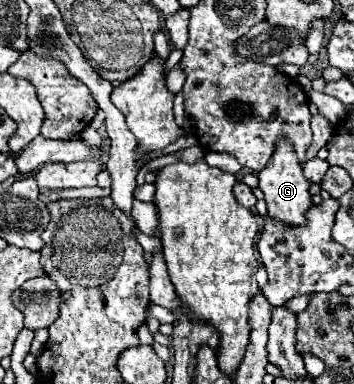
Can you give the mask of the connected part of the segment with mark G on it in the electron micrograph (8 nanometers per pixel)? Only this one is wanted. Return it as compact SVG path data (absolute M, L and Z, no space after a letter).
M278 140L278 146L274 146L274 156L270 158L270 164L258 174L260 190L264 192L266 204L268 204L268 216L282 220L290 226L300 226L306 222L304 214L312 206L312 196L308 192L310 182L302 174L300 160L294 152L294 144L290 140Z

